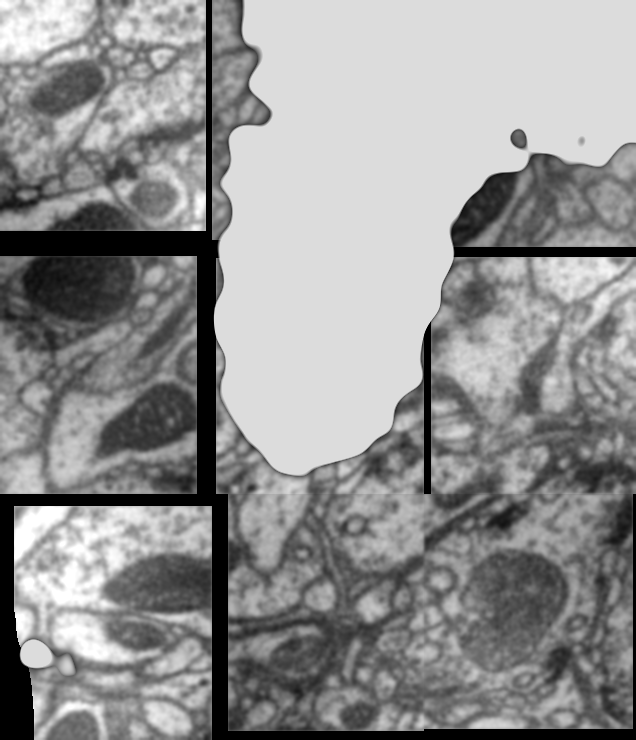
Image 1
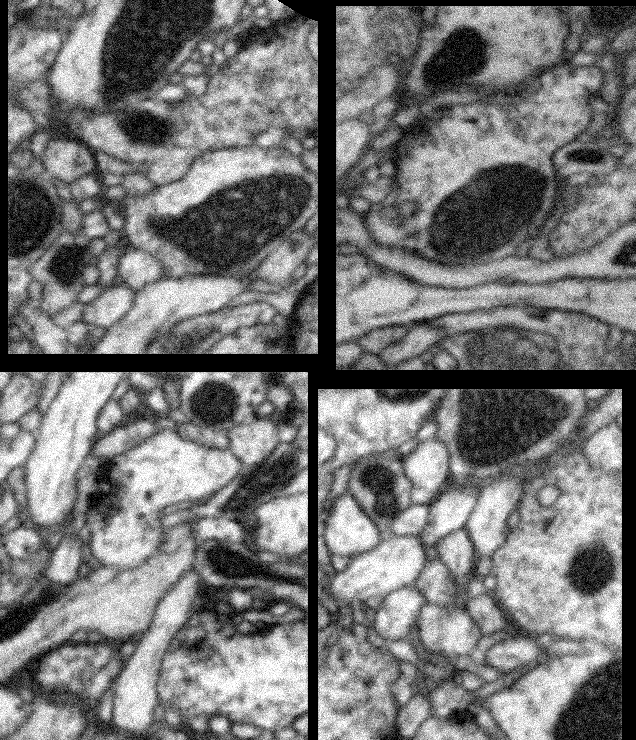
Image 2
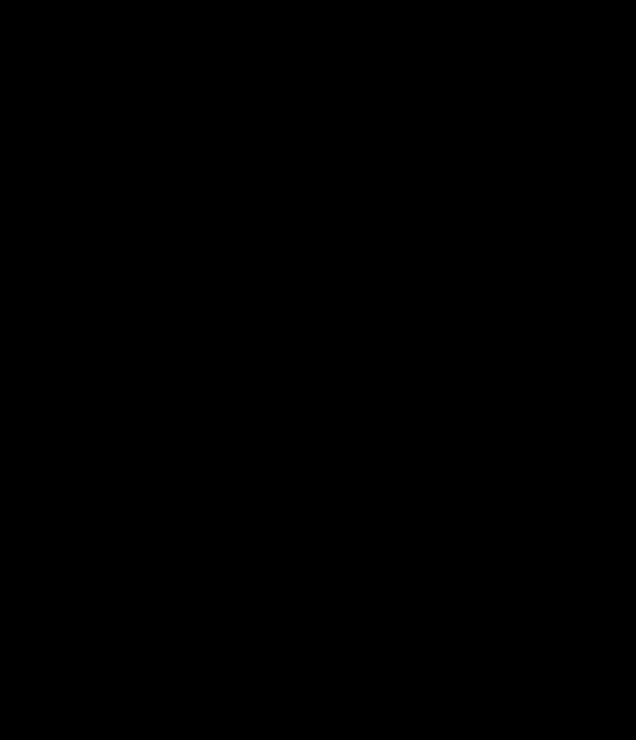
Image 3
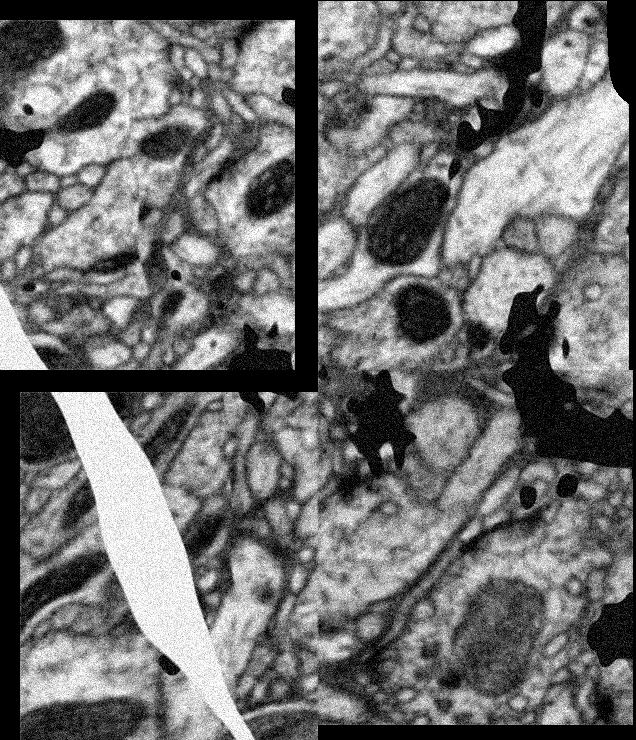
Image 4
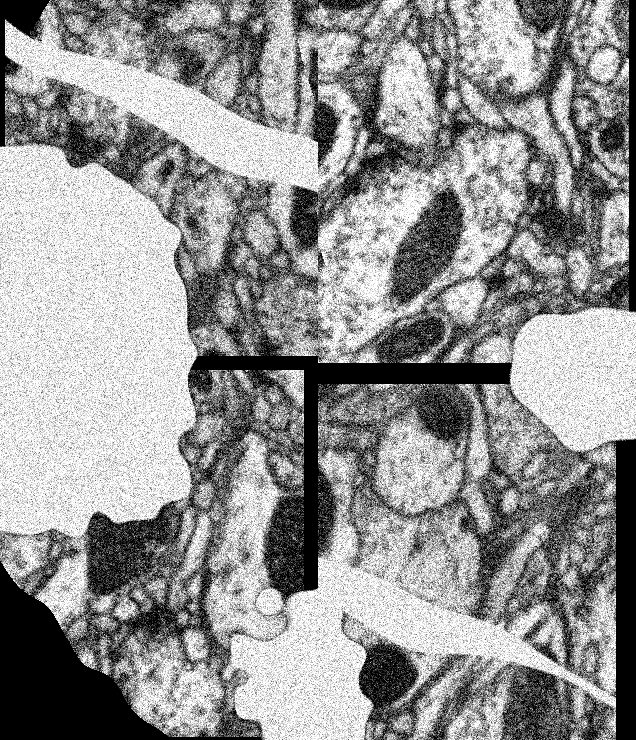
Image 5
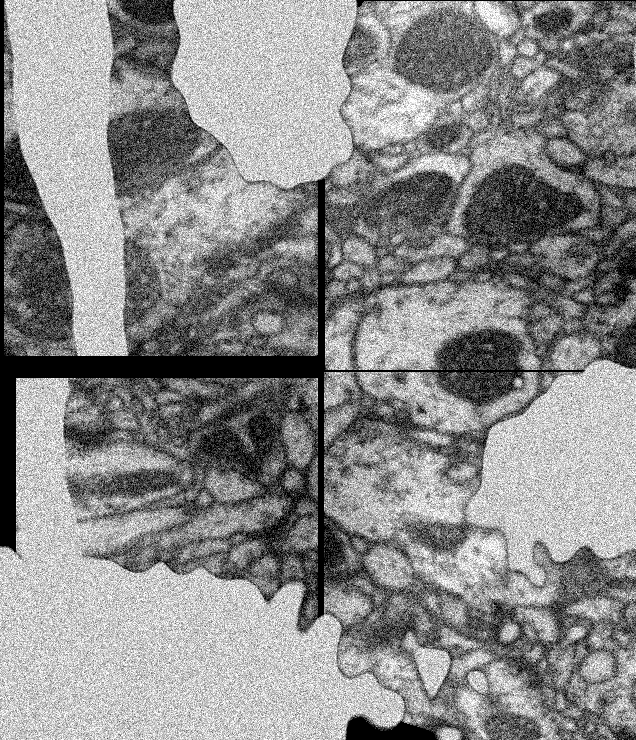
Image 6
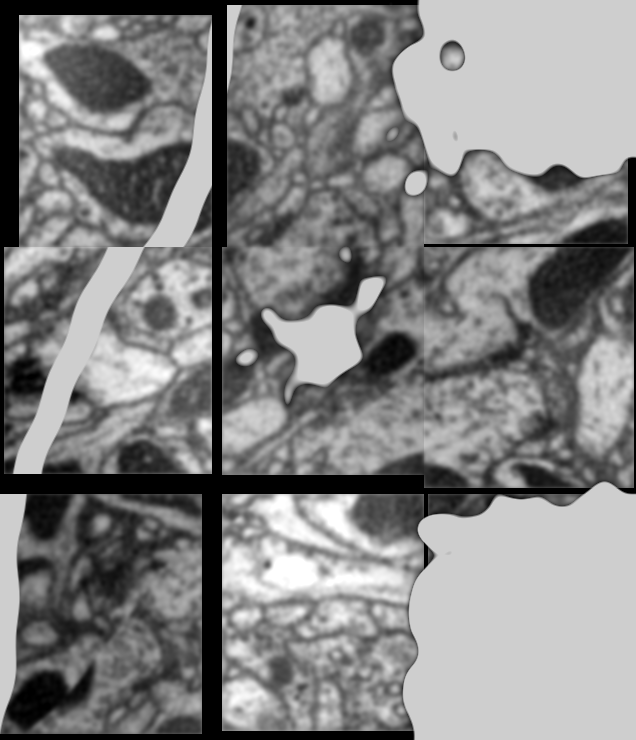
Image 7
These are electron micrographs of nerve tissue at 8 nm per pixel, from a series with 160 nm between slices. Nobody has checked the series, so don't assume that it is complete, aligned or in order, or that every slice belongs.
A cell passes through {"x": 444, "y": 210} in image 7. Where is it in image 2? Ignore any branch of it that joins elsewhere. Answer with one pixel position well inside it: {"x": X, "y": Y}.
{"x": 511, "y": 651}

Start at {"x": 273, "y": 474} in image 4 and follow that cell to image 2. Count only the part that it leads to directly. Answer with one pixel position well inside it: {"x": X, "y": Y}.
{"x": 252, "y": 443}

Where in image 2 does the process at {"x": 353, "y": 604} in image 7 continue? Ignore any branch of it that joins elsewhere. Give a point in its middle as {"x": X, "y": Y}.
{"x": 421, "y": 337}

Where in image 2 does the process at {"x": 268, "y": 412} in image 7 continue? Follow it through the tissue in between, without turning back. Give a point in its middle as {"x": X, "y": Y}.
{"x": 288, "y": 526}

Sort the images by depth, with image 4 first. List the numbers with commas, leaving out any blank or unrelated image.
4, 1, 5, 6, 2, 7

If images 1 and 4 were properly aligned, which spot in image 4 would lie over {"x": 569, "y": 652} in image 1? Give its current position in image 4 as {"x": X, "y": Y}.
{"x": 556, "y": 669}

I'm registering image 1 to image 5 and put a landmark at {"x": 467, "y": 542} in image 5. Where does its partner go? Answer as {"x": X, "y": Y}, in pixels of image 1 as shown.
{"x": 546, "y": 339}

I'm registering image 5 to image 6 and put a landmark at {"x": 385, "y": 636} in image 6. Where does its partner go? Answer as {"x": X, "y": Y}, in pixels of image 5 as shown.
{"x": 511, "y": 323}

